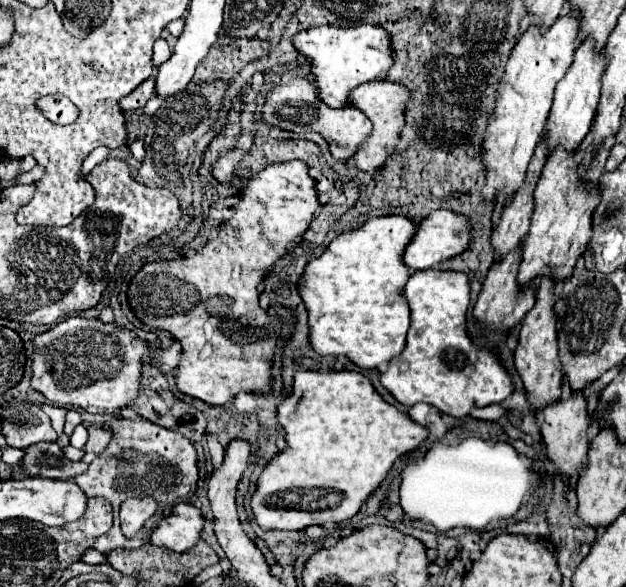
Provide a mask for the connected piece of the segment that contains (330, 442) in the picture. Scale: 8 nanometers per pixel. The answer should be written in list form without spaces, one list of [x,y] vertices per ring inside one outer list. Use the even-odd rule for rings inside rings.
[[[298,371],[294,375],[296,405],[284,401],[278,421],[286,429],[288,449],[280,451],[262,471],[252,497],[252,511],[262,529],[306,529],[310,525],[352,519],[366,499],[382,485],[394,463],[428,439],[428,429],[386,403],[372,381],[360,371]]]

